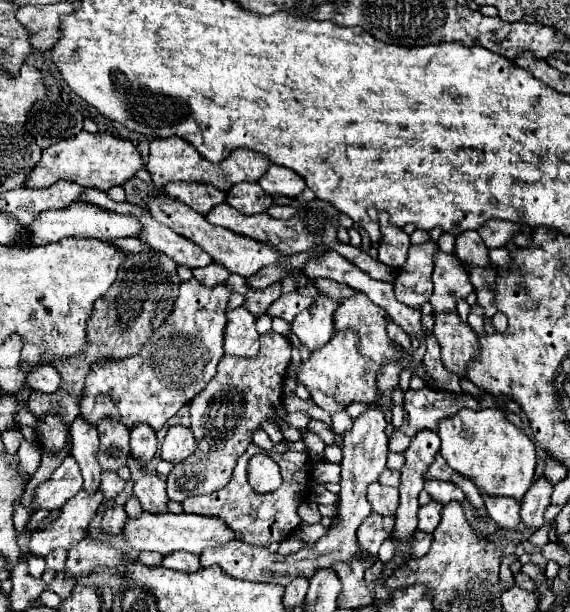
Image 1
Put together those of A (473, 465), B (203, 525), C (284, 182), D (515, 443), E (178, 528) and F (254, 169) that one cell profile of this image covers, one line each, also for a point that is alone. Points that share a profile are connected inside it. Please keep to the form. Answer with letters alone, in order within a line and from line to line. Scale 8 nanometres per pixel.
A D
B E
C
F

